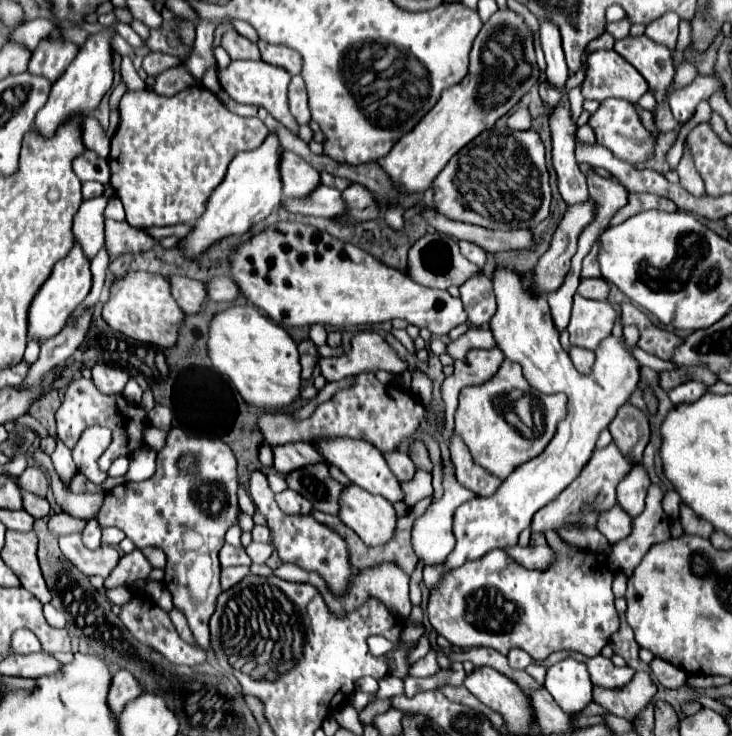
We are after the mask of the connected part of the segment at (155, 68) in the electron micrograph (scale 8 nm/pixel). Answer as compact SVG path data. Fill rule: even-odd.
M150 52L150 54L144 58L142 68L148 72L148 76L156 76L156 74L160 74L160 72L166 70L166 68L176 66L176 62L180 62L176 56L162 54L162 52Z

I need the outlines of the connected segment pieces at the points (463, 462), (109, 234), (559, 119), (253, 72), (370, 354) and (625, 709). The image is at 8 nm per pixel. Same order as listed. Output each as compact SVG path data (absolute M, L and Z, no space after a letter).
M458 436L450 440L450 456L456 466L456 478L464 488L472 490L476 496L490 496L498 490L500 480L472 460L468 446L462 444Z
M106 218L106 250L110 260L116 260L122 254L138 254L152 246L154 238L146 232L130 226L126 220Z
M562 96L556 110L550 114L550 132L552 132L552 164L558 172L558 190L566 200L566 204L584 202L588 198L586 178L580 172L574 156L576 126L570 120L566 96Z
M234 60L226 70L220 70L220 86L226 92L230 92L230 96L234 100L264 106L286 128L290 128L292 132L298 132L298 124L294 122L292 114L288 112L288 96L286 96L288 82L290 82L290 74L286 74L286 70L282 70L278 66L270 66L262 60L258 60L258 62L254 62L254 60Z
M358 332L352 338L352 348L338 358L322 358L322 376L332 380L342 380L360 372L388 370L400 374L406 370L406 362L390 348L390 344L376 332Z
M636 672L632 682L628 682L620 692L596 688L594 702L602 704L612 714L634 720L634 716L648 704L648 700L656 694L656 684L648 672Z

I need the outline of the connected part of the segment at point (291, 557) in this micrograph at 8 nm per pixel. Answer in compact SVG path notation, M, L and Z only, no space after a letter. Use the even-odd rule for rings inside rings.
M252 472L250 474L248 492L252 496L252 502L254 502L256 510L266 520L266 526L270 530L270 540L272 540L280 560L284 564L302 566L302 568L306 568L306 572L322 574L322 578L326 582L326 588L336 598L342 598L344 594L348 594L350 582L358 574L358 570L350 562L350 548L346 546L346 540L340 534L334 534L334 530L330 530L330 526L320 524L318 520L314 520L310 514L306 514L306 516L284 514L278 508L278 504L274 500L274 492L270 490L268 480L266 480L266 476L262 472Z

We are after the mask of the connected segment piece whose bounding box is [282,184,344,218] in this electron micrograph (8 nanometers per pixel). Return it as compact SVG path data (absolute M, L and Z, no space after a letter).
M320 184L310 198L302 198L302 202L282 202L286 212L304 214L304 216L322 216L322 218L336 218L344 214L344 202L338 190Z

